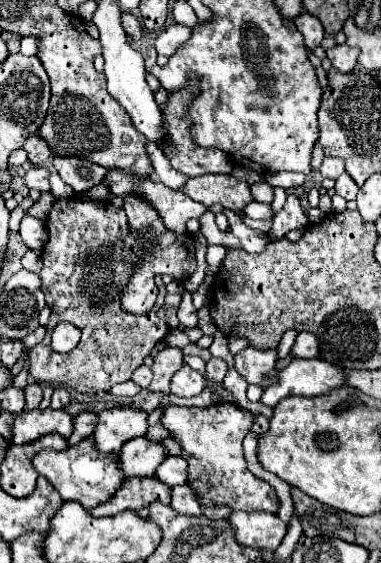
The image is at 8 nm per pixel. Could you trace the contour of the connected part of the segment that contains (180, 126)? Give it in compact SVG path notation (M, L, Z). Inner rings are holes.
M187 73L187 85L181 91L175 91L175 95L169 93L169 103L163 109L163 123L165 123L165 129L167 129L169 137L167 137L165 145L161 145L161 149L165 151L171 165L177 171L185 173L187 177L201 177L201 175L207 175L207 173L231 173L233 163L229 161L229 157L223 151L203 149L191 139L191 117L187 115L187 107L191 107L191 103L195 101L195 97L201 91L199 83L201 83L201 79L199 79L197 73Z

